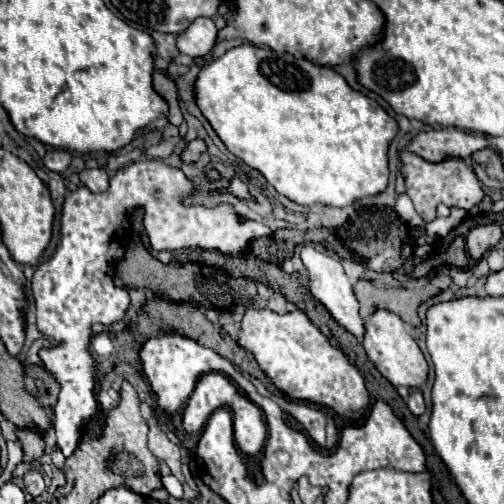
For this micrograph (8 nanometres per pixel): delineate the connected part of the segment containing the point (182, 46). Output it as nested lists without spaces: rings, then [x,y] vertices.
[[[196,18],[184,32],[176,36],[176,48],[190,58],[204,56],[212,50],[216,34],[218,30],[210,18]]]

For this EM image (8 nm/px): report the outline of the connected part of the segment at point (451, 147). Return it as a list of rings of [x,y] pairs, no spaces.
[[[432,128],[418,132],[410,142],[408,150],[430,160],[430,162],[440,162],[446,156],[460,156],[460,158],[470,158],[474,150],[486,148],[490,142],[482,134],[472,134],[464,132],[460,128]]]

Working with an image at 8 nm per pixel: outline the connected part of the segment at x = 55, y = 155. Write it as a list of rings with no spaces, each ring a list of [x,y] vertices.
[[[52,150],[52,152],[46,152],[44,166],[48,166],[48,170],[54,170],[54,172],[64,172],[70,166],[70,160],[72,160],[72,154],[68,150]]]

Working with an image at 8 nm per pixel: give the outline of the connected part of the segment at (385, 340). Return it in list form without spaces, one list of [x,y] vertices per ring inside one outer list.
[[[376,310],[370,318],[364,320],[364,338],[362,346],[370,358],[370,362],[376,366],[376,370],[394,386],[406,386],[406,388],[420,388],[428,380],[428,364],[418,348],[416,340],[410,334],[410,328],[400,316],[388,310]]]

